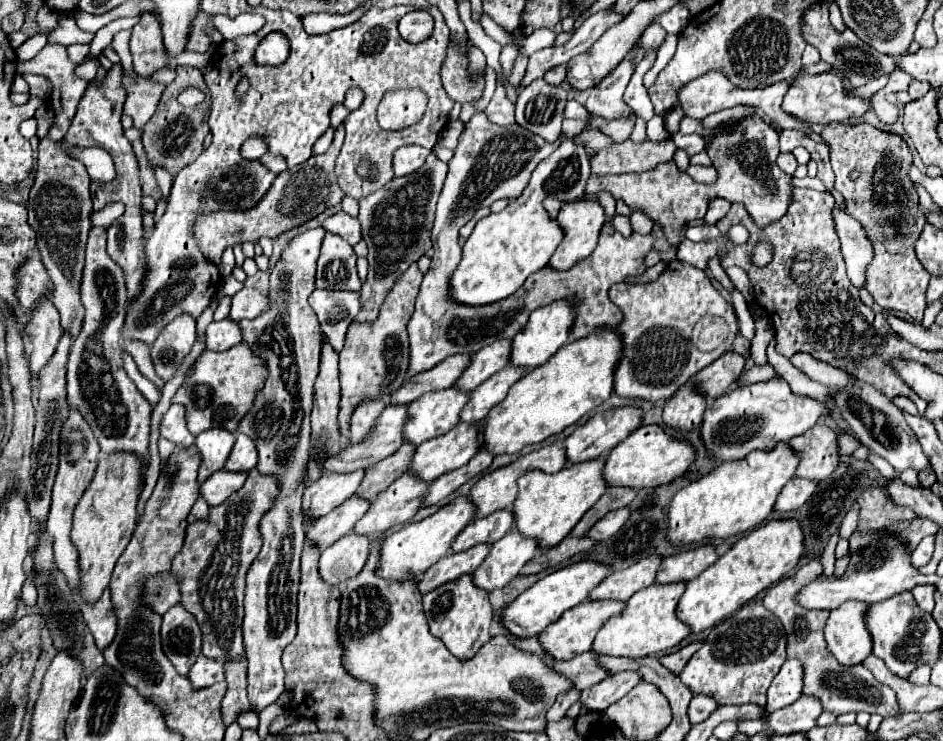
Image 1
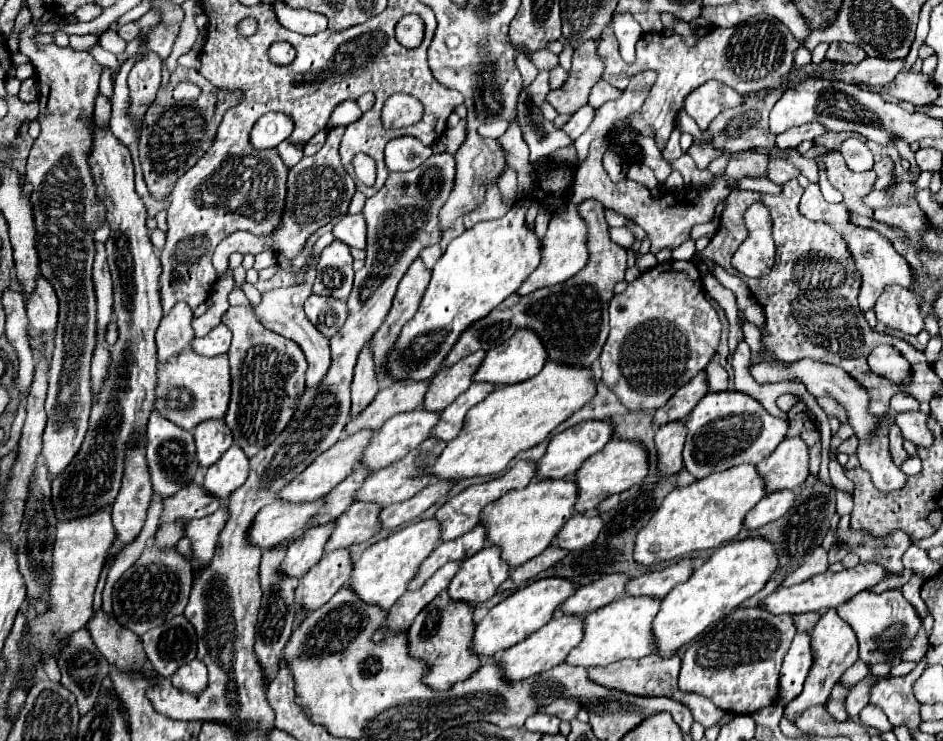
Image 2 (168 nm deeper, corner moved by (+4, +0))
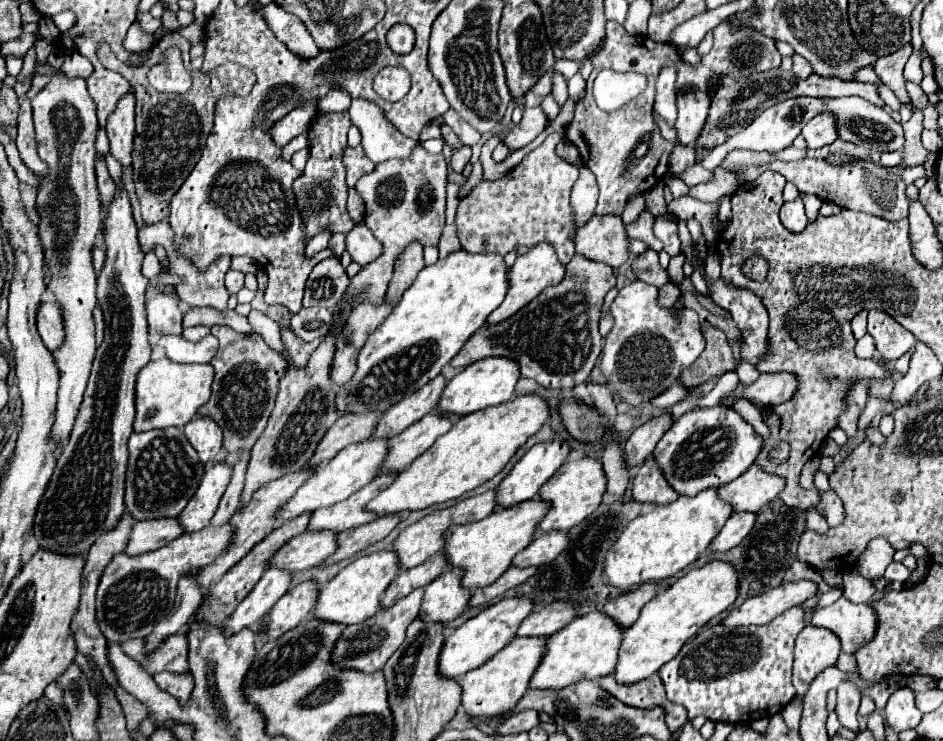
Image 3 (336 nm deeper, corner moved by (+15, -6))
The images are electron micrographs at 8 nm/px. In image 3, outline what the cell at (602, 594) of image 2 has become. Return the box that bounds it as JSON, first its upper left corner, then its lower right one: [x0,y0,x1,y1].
[518,601,576,637]

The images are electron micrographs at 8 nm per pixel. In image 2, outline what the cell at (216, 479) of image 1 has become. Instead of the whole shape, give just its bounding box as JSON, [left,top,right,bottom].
[159,485,221,527]

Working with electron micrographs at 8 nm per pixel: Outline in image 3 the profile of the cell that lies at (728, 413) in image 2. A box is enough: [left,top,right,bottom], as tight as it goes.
[654,407,764,495]

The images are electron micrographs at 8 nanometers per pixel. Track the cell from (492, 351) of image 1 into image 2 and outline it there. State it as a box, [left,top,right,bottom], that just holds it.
[423,351,485,411]

